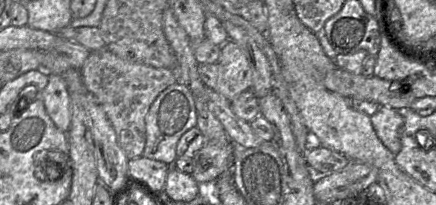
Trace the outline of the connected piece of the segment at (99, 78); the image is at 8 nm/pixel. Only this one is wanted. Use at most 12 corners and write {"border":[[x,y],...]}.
{"border":[[90,51],[80,74],[127,159],[172,70]]}

